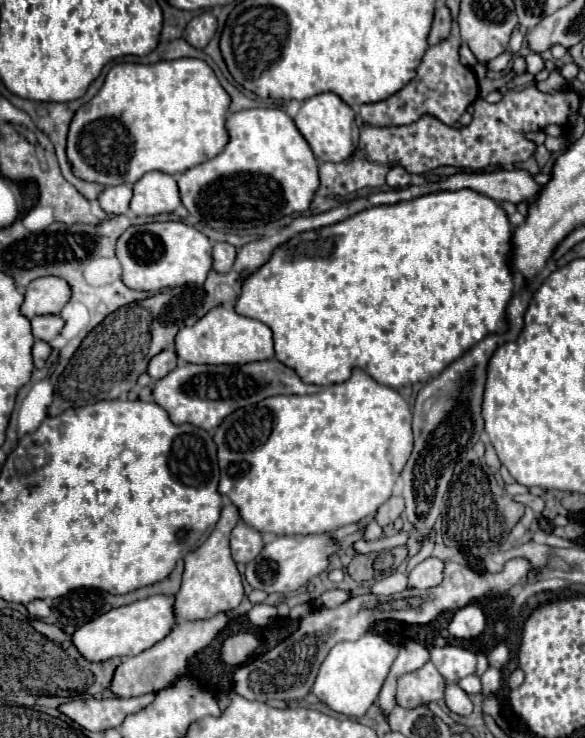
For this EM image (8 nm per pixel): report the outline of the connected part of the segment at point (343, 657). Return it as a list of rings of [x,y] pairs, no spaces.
[[[374,632],[362,635],[358,641],[342,641],[336,647],[332,647],[328,657],[320,665],[312,693],[336,713],[348,717],[362,717],[368,711],[368,707],[376,701],[396,655],[398,647],[392,645],[386,637]]]

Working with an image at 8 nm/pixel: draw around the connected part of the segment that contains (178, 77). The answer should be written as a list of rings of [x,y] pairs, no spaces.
[[[184,57],[174,61],[158,61],[152,65],[118,63],[108,71],[98,95],[76,111],[70,123],[66,153],[78,177],[102,185],[134,185],[148,171],[162,171],[168,175],[184,173],[186,169],[216,157],[228,145],[228,107],[230,95],[222,89],[212,67],[202,59]]]

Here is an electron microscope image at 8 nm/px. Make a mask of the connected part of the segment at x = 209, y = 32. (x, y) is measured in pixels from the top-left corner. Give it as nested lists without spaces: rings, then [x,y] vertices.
[[[204,11],[202,15],[194,17],[186,27],[186,41],[198,49],[204,49],[208,41],[214,37],[218,27],[216,17],[210,11]]]

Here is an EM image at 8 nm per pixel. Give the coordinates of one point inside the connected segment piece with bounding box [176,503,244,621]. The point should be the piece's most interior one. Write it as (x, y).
(211, 582)

